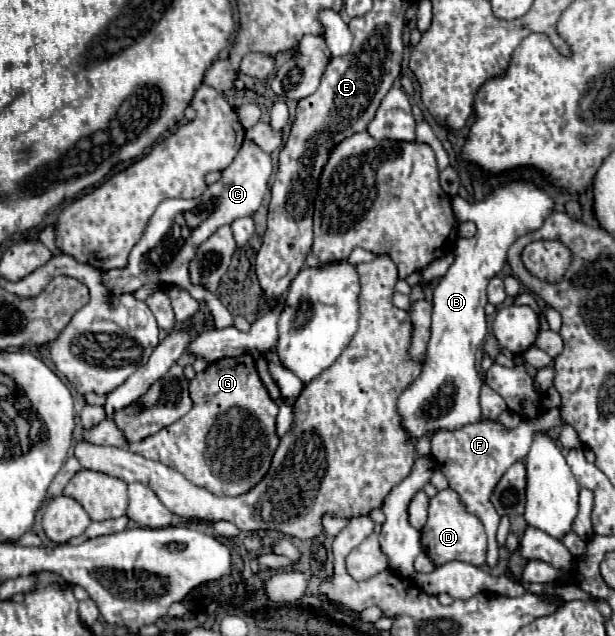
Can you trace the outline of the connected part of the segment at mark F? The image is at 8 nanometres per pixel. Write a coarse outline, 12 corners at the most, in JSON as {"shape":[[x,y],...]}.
{"shape":[[559,408],[505,430],[497,422],[441,430],[431,456],[487,532],[499,564],[491,492],[523,460],[537,430],[561,426]]}

